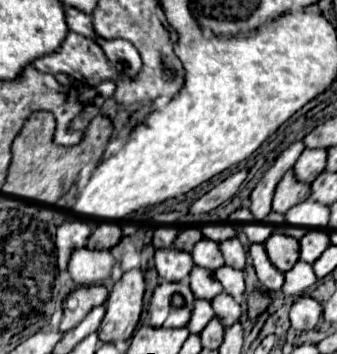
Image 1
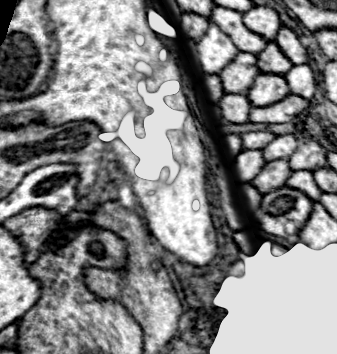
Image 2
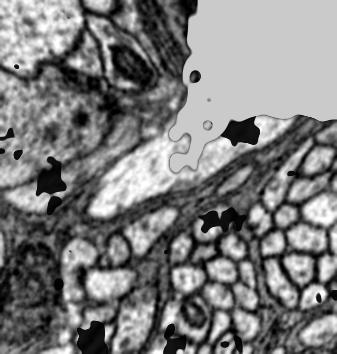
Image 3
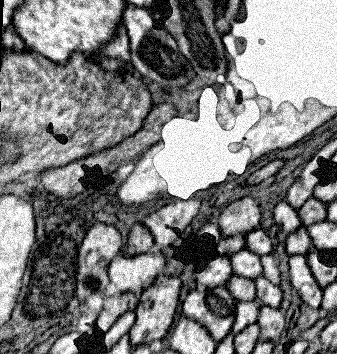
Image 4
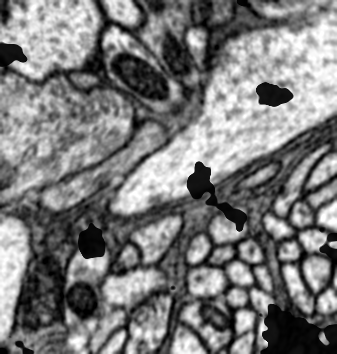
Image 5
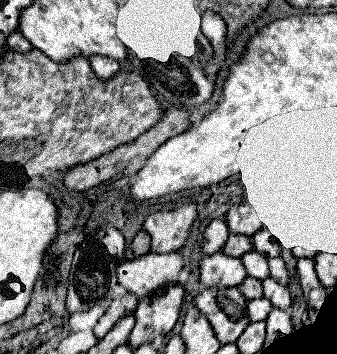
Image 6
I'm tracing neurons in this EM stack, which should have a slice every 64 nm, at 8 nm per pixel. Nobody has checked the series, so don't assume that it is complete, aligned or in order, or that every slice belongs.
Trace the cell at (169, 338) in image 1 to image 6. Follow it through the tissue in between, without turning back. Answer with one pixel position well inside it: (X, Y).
(196, 332)

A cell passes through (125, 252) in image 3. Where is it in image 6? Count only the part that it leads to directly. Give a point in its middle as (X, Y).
(141, 244)

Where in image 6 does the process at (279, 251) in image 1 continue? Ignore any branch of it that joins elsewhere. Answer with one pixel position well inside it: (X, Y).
(330, 267)

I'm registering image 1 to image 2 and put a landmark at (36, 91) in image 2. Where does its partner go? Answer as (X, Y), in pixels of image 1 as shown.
(210, 24)

